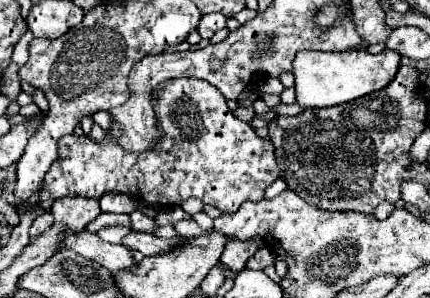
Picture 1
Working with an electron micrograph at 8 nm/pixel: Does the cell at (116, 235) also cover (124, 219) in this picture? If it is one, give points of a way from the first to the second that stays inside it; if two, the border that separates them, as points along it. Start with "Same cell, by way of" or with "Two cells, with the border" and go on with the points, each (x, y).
Two cells, with the border (98, 233), (102, 228), (107, 228), (115, 225), (131, 227)

